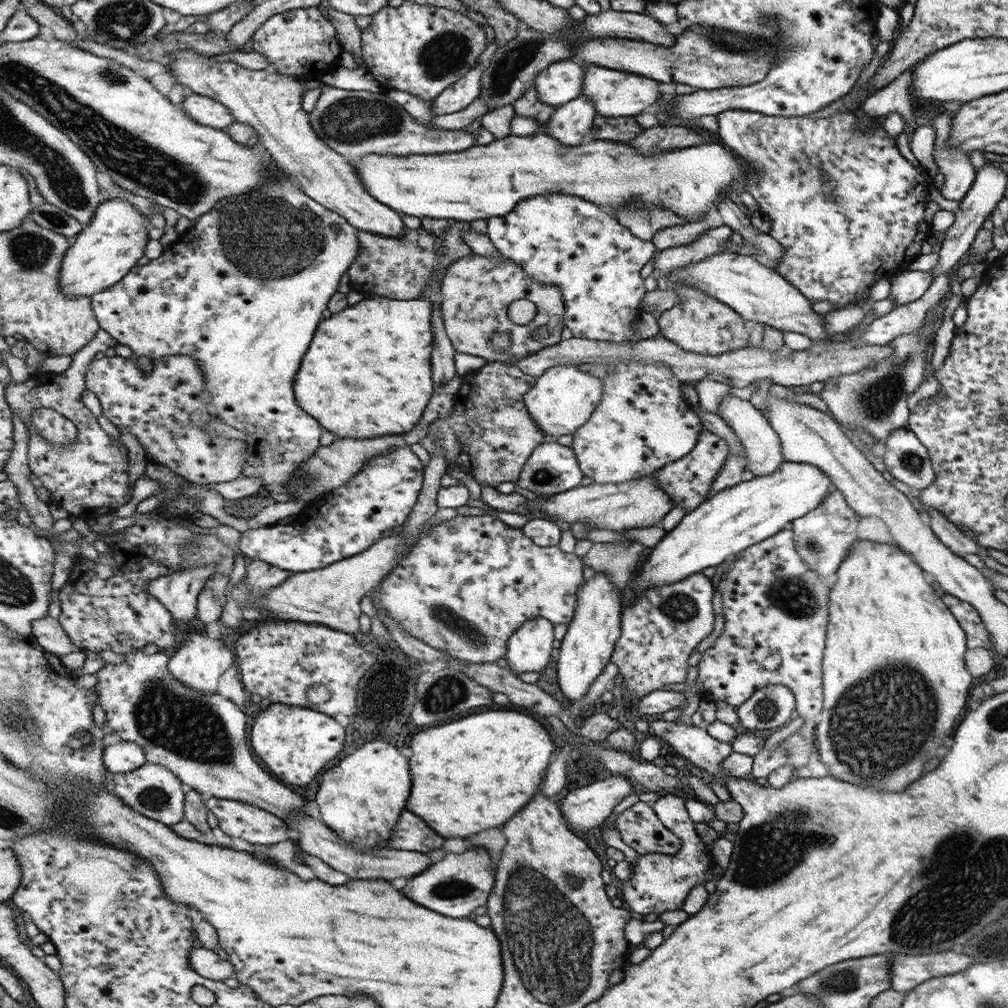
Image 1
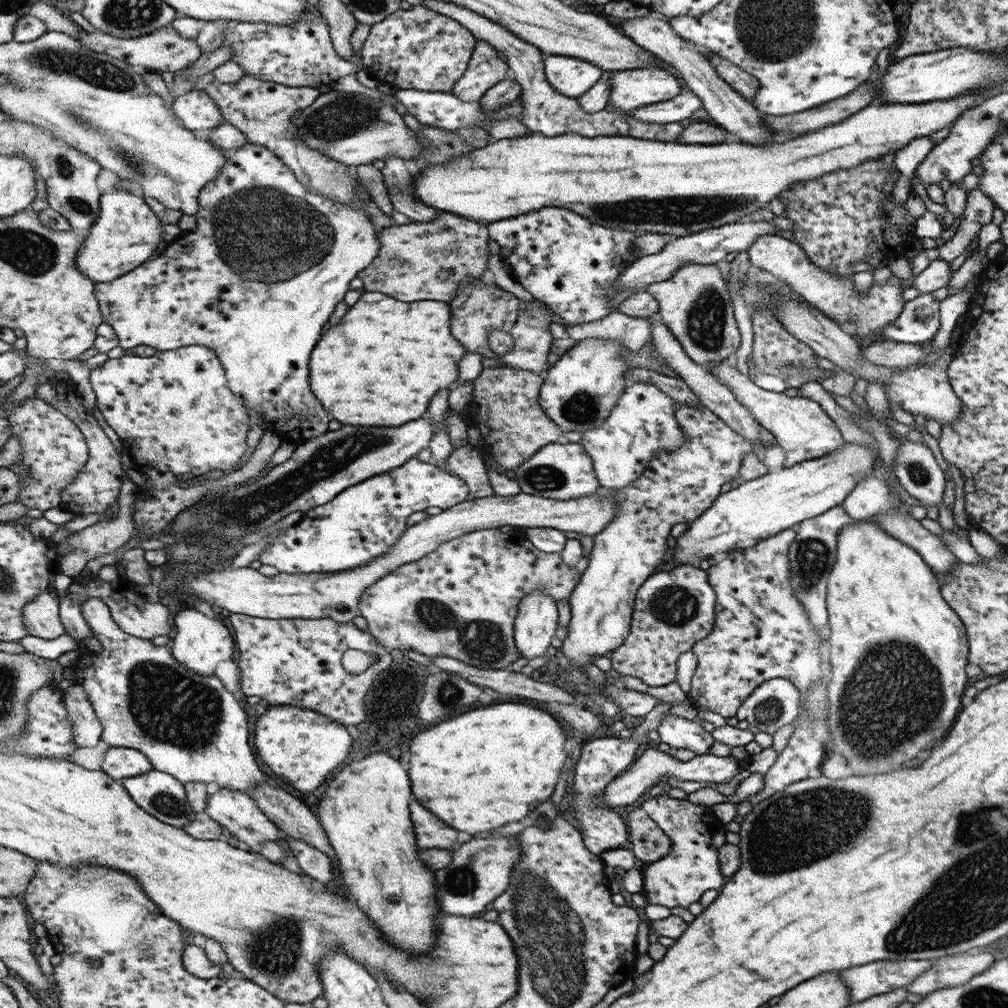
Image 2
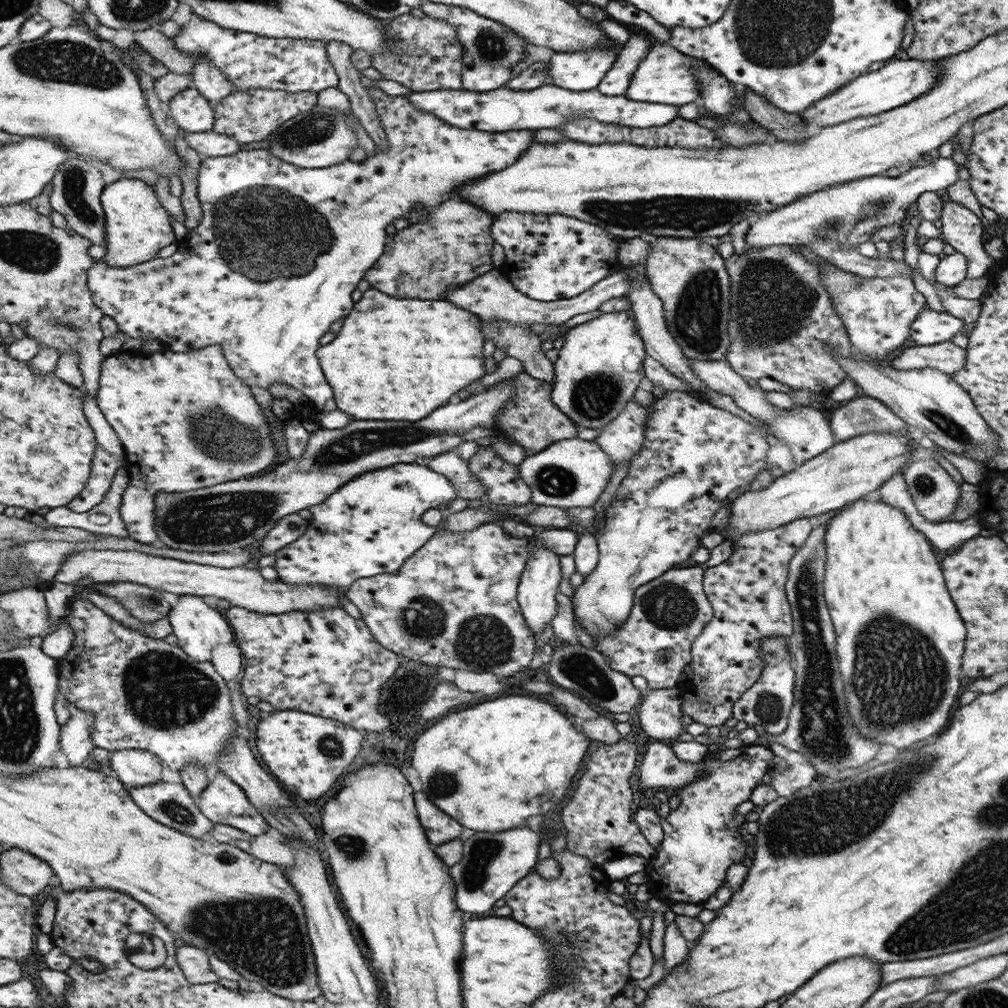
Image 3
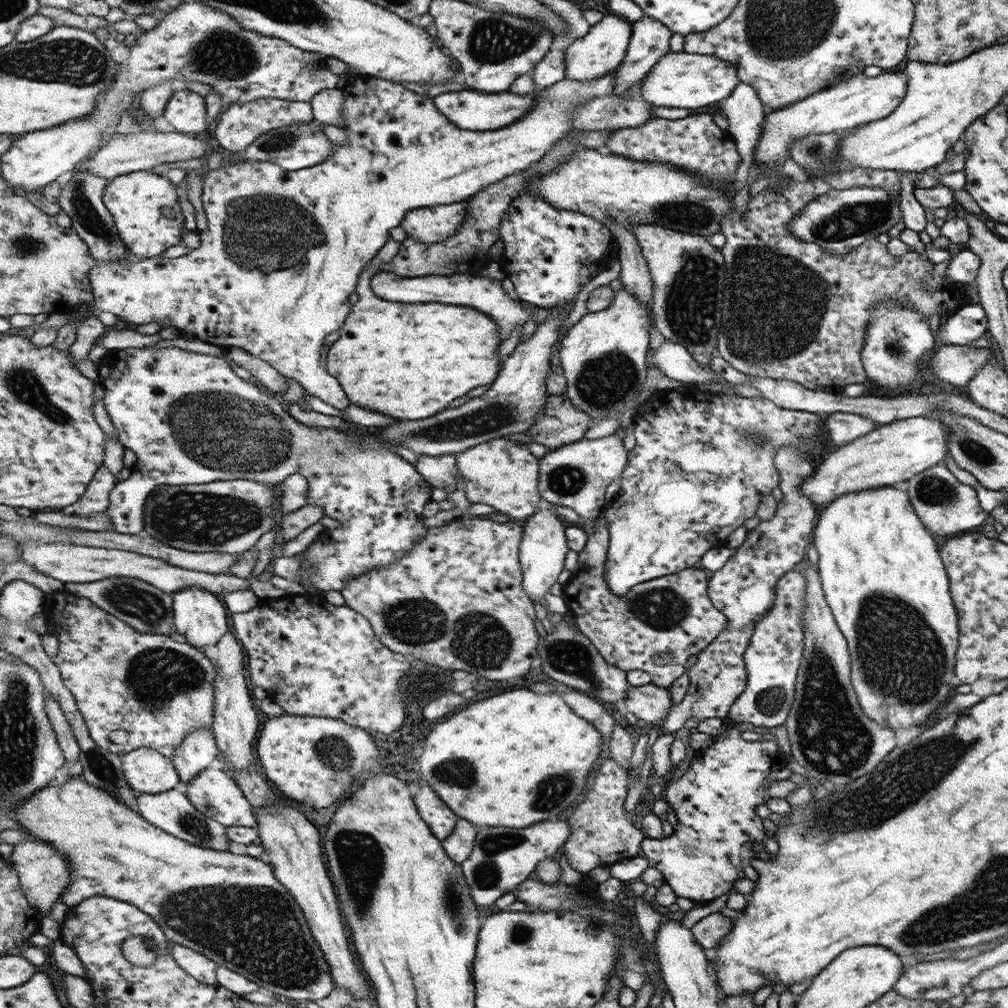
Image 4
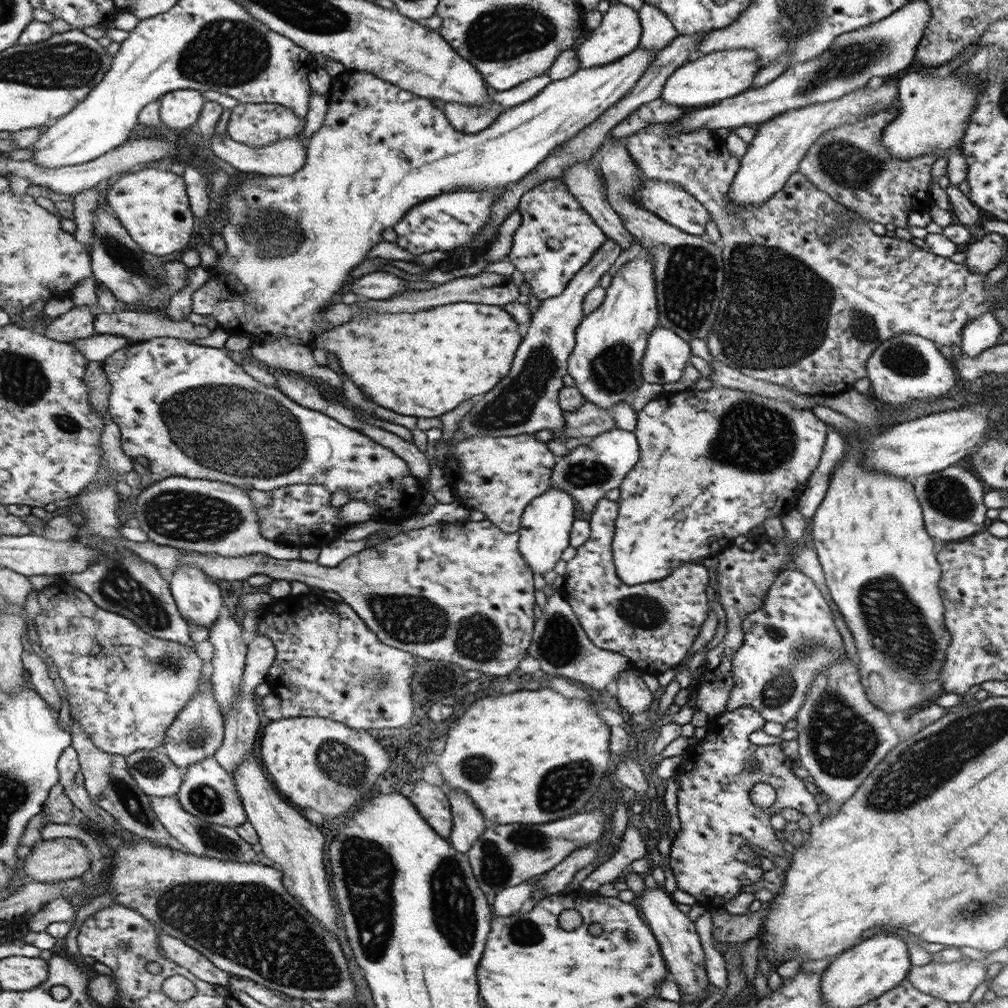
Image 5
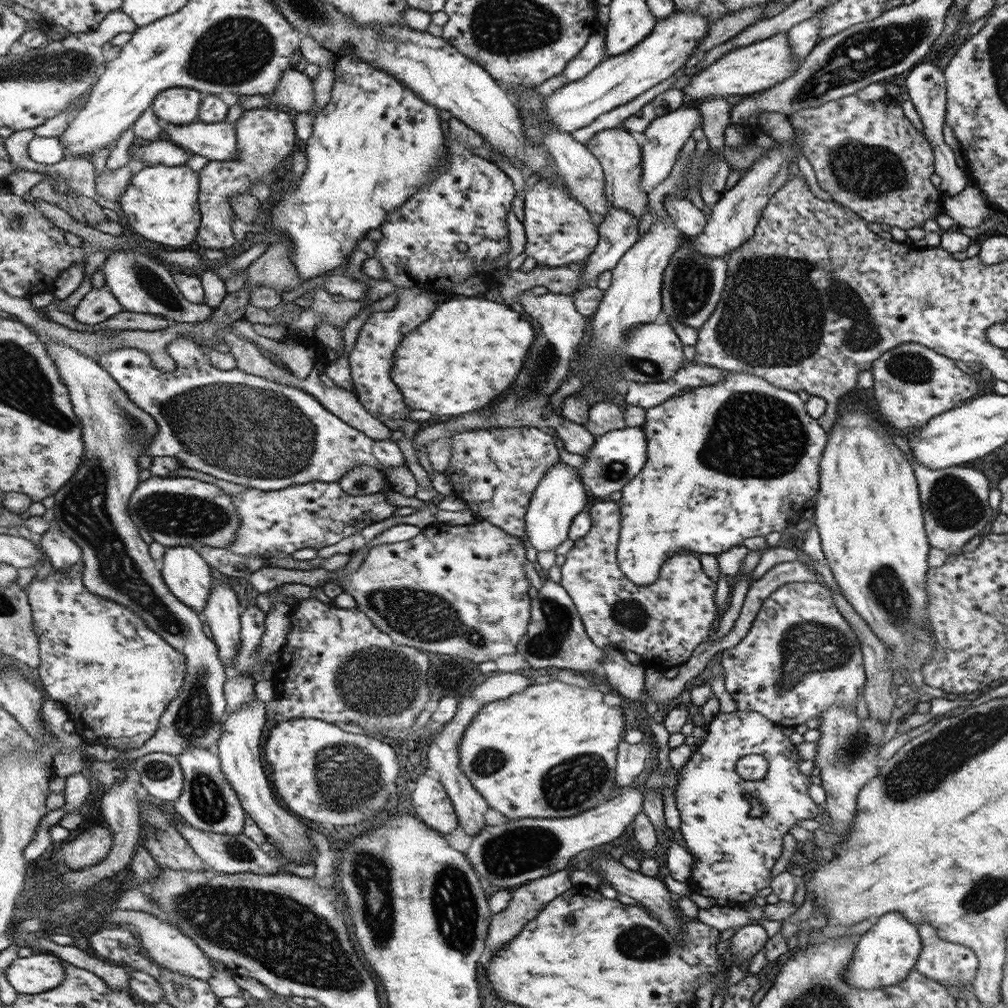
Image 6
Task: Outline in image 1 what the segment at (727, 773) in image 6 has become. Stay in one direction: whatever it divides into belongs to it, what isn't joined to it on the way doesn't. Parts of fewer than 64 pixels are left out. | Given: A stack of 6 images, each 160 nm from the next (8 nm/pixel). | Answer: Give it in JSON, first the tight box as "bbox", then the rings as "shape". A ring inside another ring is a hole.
{"bbox":[622,793,715,917],"shape":[[[669,793],[650,805],[662,825],[680,838],[681,847],[673,855],[640,855],[638,863],[631,865],[630,882],[623,882],[622,896],[624,902],[627,902],[626,906],[634,911],[637,917],[643,917],[651,912],[660,915],[667,910],[682,909],[686,896],[694,886],[705,885],[706,882],[713,880],[711,870],[715,864],[711,851],[700,840],[683,797]]]}

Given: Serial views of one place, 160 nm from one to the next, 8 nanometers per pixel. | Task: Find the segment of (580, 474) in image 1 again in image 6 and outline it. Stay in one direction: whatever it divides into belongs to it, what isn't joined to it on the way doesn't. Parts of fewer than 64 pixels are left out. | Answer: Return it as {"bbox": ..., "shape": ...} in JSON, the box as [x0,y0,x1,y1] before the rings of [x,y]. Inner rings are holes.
{"bbox":[578,426,647,498],"shape":[[[627,426],[622,430],[613,430],[594,440],[594,447],[584,455],[588,461],[578,468],[581,480],[589,488],[592,496],[606,498],[616,490],[622,490],[644,468],[647,461],[646,435],[642,427]]]}

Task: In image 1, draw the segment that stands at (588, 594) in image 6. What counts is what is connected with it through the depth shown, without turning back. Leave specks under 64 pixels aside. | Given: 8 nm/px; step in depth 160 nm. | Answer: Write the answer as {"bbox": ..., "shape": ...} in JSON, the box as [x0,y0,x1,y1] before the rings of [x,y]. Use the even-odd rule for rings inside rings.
{"bbox":[612,573,714,700],"shape":[[[696,573],[672,584],[652,587],[624,607],[623,634],[617,640],[612,662],[624,677],[623,684],[632,699],[640,700],[650,692],[687,679],[688,656],[714,630],[714,588],[710,579]]]}

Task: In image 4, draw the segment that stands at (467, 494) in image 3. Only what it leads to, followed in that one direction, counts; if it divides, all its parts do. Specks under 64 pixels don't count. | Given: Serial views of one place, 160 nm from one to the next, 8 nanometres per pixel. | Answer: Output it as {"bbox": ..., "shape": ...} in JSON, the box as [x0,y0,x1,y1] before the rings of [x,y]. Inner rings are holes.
{"bbox":[415,454,461,493],"shape":[[[417,454],[415,462],[420,473],[431,485],[441,488],[446,493],[461,490],[460,470],[454,455],[428,456]]]}

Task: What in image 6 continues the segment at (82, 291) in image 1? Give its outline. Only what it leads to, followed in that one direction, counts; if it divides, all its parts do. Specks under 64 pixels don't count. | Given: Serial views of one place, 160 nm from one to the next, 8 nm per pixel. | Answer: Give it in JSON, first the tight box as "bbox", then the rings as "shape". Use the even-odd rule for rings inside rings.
{"bbox":[118,165,201,250],"shape":[[[186,165],[148,166],[132,176],[118,202],[135,234],[158,243],[159,247],[181,250],[182,246],[194,242],[201,227],[198,181],[198,174]]]}

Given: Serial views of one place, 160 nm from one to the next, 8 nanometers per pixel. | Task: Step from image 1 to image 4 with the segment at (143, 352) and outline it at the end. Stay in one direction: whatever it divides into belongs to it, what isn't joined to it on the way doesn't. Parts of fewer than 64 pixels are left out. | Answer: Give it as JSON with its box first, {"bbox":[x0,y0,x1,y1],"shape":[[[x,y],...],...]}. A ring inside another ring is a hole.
{"bbox":[89,71,615,408],"shape":[[[615,71],[607,72],[600,78],[589,81],[570,80],[564,77],[562,80],[551,84],[548,88],[537,90],[537,101],[531,111],[521,116],[514,124],[499,128],[497,131],[473,131],[461,129],[442,113],[433,103],[433,99],[420,95],[405,88],[394,81],[384,80],[380,77],[358,74],[352,77],[341,89],[344,95],[342,102],[342,124],[339,131],[347,134],[347,141],[343,145],[334,145],[332,155],[324,159],[322,163],[312,168],[299,171],[288,171],[270,162],[248,162],[247,160],[228,168],[209,170],[203,180],[202,204],[207,216],[208,229],[196,232],[200,236],[200,247],[190,249],[189,253],[177,258],[152,257],[133,262],[131,259],[119,260],[118,262],[96,262],[89,272],[89,280],[93,287],[93,306],[99,312],[110,312],[120,319],[120,323],[128,324],[135,328],[141,324],[150,322],[165,322],[164,327],[174,327],[181,336],[190,340],[202,340],[208,344],[219,346],[222,350],[229,348],[241,348],[256,358],[269,362],[282,376],[293,378],[298,381],[307,394],[318,397],[320,400],[334,406],[334,408],[348,408],[350,402],[338,384],[334,376],[330,376],[326,367],[322,366],[320,348],[328,334],[340,330],[344,326],[346,316],[350,314],[350,302],[348,296],[357,288],[358,274],[368,268],[370,256],[376,256],[378,251],[389,241],[389,230],[398,227],[404,222],[405,215],[416,208],[430,208],[442,206],[442,204],[456,204],[466,201],[468,198],[478,195],[495,183],[522,173],[544,158],[548,148],[555,146],[559,140],[565,138],[567,132],[573,130],[573,114],[577,108],[593,98],[610,96],[615,92]]]}

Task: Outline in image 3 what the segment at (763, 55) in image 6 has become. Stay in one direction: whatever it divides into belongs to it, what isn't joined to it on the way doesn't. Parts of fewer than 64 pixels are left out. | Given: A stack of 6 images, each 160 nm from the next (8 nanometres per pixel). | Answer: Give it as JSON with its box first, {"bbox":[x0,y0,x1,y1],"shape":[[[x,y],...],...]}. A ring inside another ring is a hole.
{"bbox":[625,42,705,107],"shape":[[[657,42],[637,67],[625,95],[636,102],[652,101],[678,107],[691,102],[697,103],[701,96],[701,84],[697,79],[695,66],[705,66],[705,63],[701,58],[686,56],[686,53],[680,52],[670,44]]]}

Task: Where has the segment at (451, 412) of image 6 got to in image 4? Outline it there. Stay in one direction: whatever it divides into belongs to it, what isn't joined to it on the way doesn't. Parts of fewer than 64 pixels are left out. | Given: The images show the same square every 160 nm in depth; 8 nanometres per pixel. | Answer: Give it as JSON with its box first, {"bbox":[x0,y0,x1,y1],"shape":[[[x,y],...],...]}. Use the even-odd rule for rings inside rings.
{"bbox":[324,238,502,420],"shape":[[[389,238],[389,241],[382,247],[378,254],[374,256],[371,262],[368,264],[366,272],[362,273],[361,280],[357,284],[358,302],[354,304],[353,312],[350,312],[350,320],[346,320],[346,328],[342,328],[340,332],[340,338],[327,349],[324,356],[327,358],[325,366],[327,371],[334,372],[334,376],[338,376],[338,380],[342,380],[342,384],[346,384],[346,392],[350,392],[350,400],[354,400],[354,404],[358,406],[364,406],[364,408],[370,408],[374,412],[384,412],[384,414],[390,414],[398,420],[422,420],[437,415],[440,410],[448,408],[448,404],[460,396],[464,396],[466,392],[470,392],[472,388],[478,388],[478,386],[486,386],[490,382],[495,382],[496,374],[500,370],[500,356],[496,354],[498,346],[502,344],[500,342],[501,330],[494,319],[491,319],[486,313],[478,312],[478,309],[466,307],[466,306],[444,306],[444,304],[438,304],[438,302],[430,302],[430,304],[398,304],[398,302],[390,302],[388,300],[380,300],[378,296],[374,294],[370,289],[370,279],[374,274],[374,270],[378,268],[378,265],[382,262],[390,262],[396,253],[401,248],[401,244]]]}

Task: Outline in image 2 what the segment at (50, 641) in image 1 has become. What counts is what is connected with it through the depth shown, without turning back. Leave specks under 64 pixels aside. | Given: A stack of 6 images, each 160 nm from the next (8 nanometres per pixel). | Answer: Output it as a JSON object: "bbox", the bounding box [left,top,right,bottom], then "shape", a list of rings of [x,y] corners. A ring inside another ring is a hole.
{"bbox":[25,593,65,640],"shape":[[[42,593],[31,600],[25,608],[25,621],[32,636],[46,640],[62,636],[65,628],[59,617],[58,594]]]}

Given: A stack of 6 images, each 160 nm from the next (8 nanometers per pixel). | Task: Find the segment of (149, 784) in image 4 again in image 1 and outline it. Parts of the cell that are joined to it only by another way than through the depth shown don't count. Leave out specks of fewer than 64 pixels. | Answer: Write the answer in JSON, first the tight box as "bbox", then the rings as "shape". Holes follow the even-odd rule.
{"bbox":[103,741,148,773],"shape":[[[130,741],[105,747],[103,756],[105,770],[113,773],[132,772],[148,761],[141,745]]]}

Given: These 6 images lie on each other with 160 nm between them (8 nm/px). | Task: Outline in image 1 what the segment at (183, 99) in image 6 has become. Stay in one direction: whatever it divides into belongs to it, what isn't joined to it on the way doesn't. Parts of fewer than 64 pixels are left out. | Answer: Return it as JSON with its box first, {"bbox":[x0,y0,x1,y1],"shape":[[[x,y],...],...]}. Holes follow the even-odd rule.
{"bbox":[181,94,235,130],"shape":[[[190,94],[184,97],[181,106],[198,124],[204,124],[210,128],[224,130],[235,121],[233,113],[226,105],[207,96]]]}

